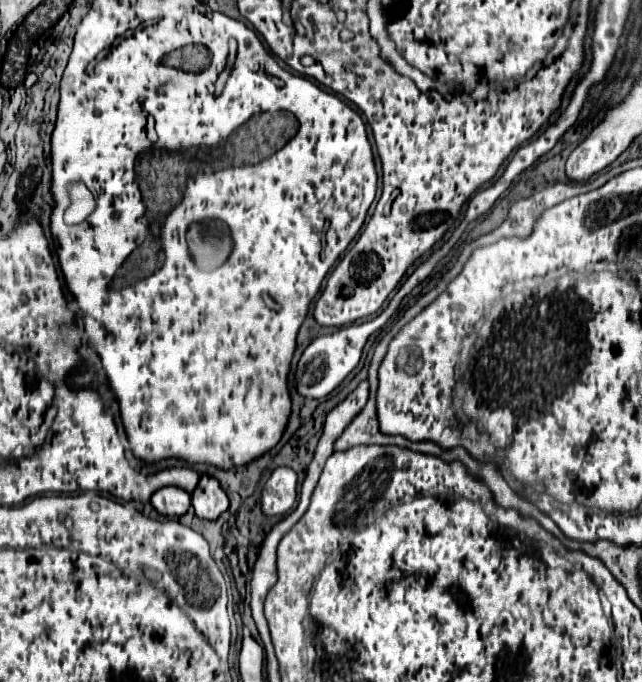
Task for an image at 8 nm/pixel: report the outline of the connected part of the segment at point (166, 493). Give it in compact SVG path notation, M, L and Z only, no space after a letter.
M167 486L167 488L161 488L157 490L153 496L151 496L151 504L153 508L161 514L161 516L183 516L189 506L191 506L191 496L181 490L181 488L175 488L175 486Z

